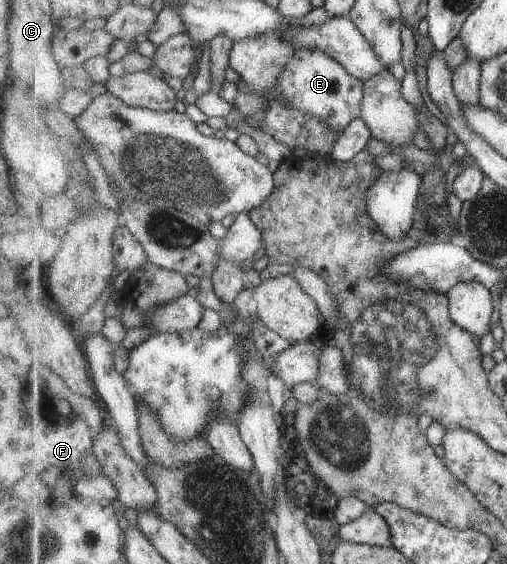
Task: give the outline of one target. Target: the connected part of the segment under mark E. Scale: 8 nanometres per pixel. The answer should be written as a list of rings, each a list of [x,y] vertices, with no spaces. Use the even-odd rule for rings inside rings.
[[[300,48],[283,68],[282,76],[270,92],[276,100],[282,100],[292,108],[320,116],[334,134],[341,135],[352,120],[362,116],[365,82],[350,74],[343,64],[328,56],[328,52]]]

